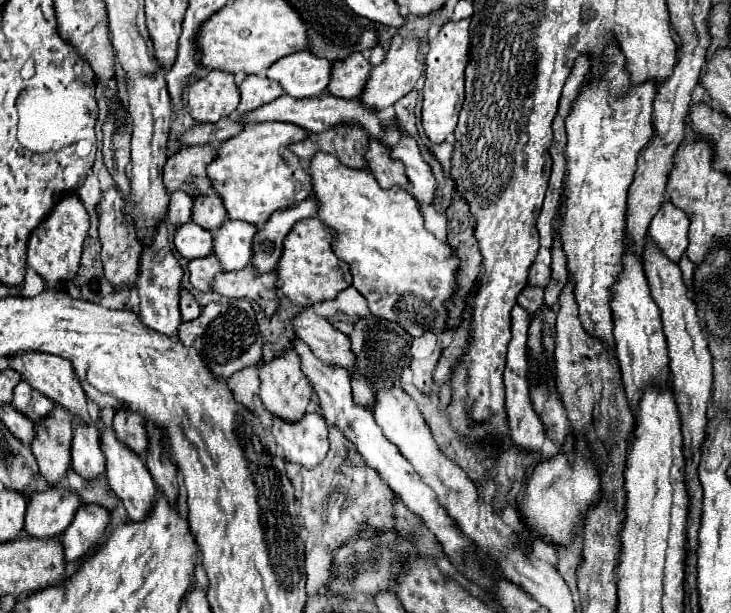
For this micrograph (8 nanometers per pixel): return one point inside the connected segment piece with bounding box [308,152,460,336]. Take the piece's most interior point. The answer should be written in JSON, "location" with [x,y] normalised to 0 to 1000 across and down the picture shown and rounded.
{"location":[557,449]}

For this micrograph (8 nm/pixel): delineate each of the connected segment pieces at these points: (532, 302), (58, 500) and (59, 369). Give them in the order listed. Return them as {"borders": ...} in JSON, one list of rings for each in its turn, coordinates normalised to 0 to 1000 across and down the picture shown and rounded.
{"borders":[[[[720,467],[714,473],[714,480],[709,483],[709,496],[722,502],[725,509],[733,509],[733,502],[741,499],[741,486],[744,486],[744,470],[739,470],[739,467]]],[[[71,793],[60,803],[44,806],[38,819],[38,842],[33,865],[49,878],[82,874],[104,842],[104,832],[115,819],[98,799]]],[[[30,574],[22,581],[11,584],[11,597],[22,607],[30,610],[30,617],[52,639],[60,639],[60,646],[66,646],[68,653],[74,653],[77,659],[88,662],[90,669],[96,669],[104,679],[112,679],[115,688],[123,685],[120,682],[120,666],[118,666],[118,643],[109,630],[109,620],[98,600],[98,594],[90,584],[74,581],[74,577],[63,577],[63,574]]]]}

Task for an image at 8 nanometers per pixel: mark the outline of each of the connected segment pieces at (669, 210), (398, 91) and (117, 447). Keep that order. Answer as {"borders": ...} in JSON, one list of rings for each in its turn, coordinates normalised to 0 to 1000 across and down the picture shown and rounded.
{"borders":[[[[911,326],[892,356],[886,382],[900,395],[906,411],[919,427],[927,427],[936,408],[941,405],[941,369],[944,359],[938,346],[925,339],[917,326]]],[[[539,55],[536,75],[534,75],[534,82],[528,88],[528,101],[520,104],[520,108],[512,108],[506,114],[506,131],[498,140],[498,150],[495,150],[492,160],[498,166],[503,166],[506,173],[514,173],[517,179],[525,179],[525,176],[542,170],[550,157],[555,157],[566,144],[572,127],[580,121],[580,114],[583,114],[580,101],[572,98],[575,78],[577,78],[577,65],[575,62],[544,62]]],[[[137,692],[137,701],[140,701],[140,708],[137,708],[140,734],[145,741],[145,780],[148,780],[148,786],[153,793],[153,799],[159,803],[159,809],[167,816],[178,848],[197,852],[208,835],[208,822],[213,816],[216,796],[213,796],[208,777],[202,773],[202,763],[194,754],[194,747],[186,744],[181,734],[175,734],[175,728],[170,728],[164,718],[159,718],[153,698],[145,698],[142,692]]]]}

